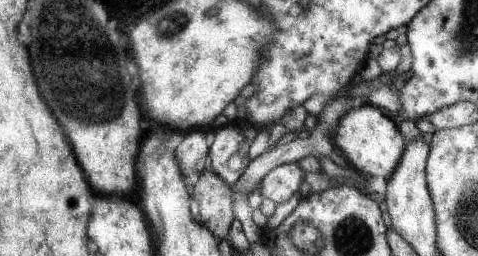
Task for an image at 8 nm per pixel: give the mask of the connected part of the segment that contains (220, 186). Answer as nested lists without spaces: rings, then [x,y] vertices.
[[[211,168],[202,172],[193,190],[201,221],[219,239],[229,237],[232,226],[232,188]]]

